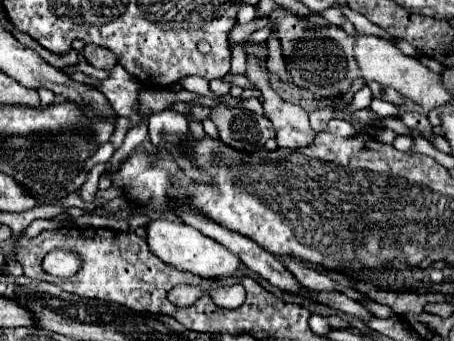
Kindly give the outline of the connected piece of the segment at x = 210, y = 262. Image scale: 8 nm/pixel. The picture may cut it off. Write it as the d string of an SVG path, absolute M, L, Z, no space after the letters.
M156 219L148 223L148 247L152 249L154 255L164 259L164 263L174 265L182 271L190 271L198 277L206 279L220 279L220 277L230 277L238 271L240 267L240 257L232 251L228 251L224 245L218 241L202 235L198 229L186 225L184 221L178 219Z

